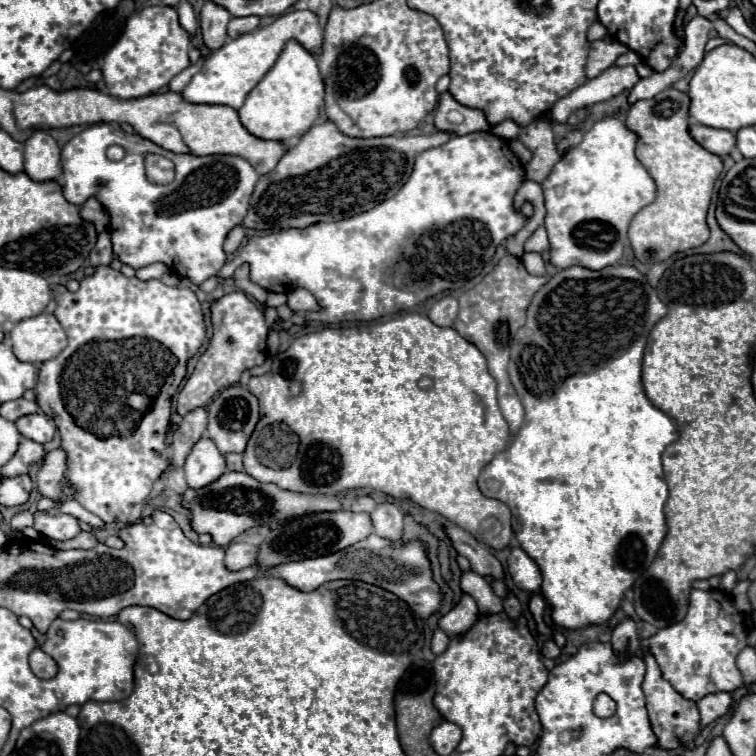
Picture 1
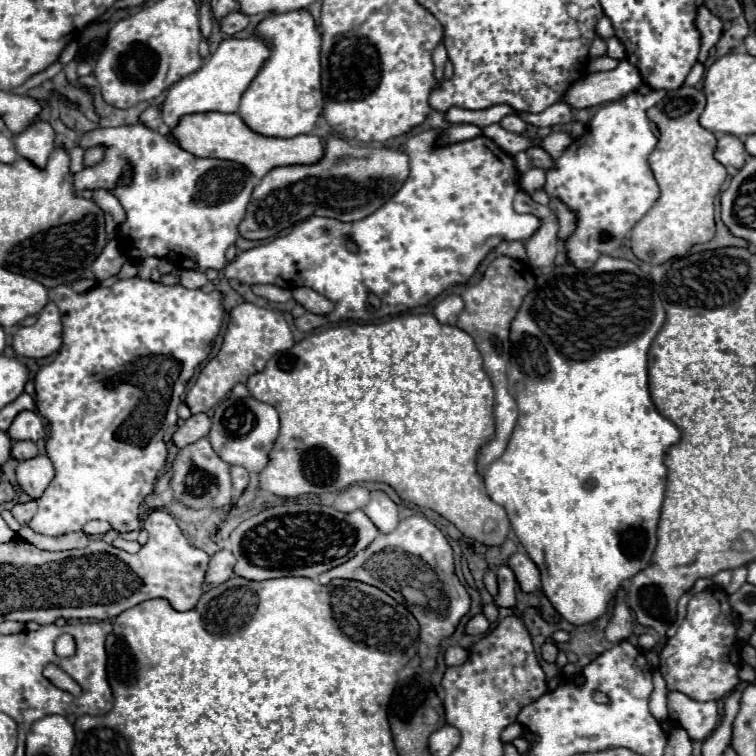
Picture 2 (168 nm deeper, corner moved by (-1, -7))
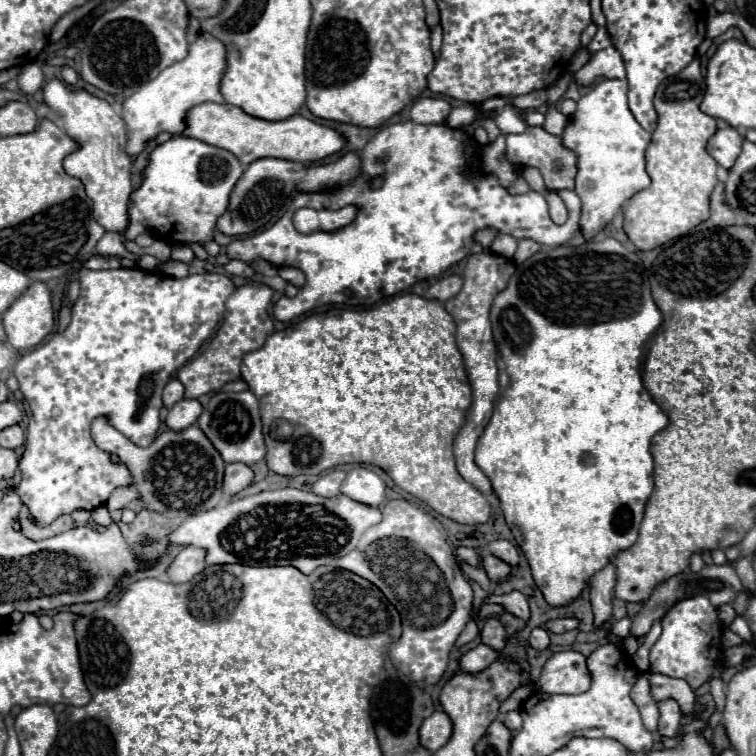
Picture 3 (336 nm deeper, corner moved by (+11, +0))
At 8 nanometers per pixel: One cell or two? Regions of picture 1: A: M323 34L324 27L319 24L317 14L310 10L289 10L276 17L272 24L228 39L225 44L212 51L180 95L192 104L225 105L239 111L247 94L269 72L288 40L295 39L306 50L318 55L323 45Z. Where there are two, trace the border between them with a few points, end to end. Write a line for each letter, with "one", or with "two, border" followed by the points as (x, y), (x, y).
A: one

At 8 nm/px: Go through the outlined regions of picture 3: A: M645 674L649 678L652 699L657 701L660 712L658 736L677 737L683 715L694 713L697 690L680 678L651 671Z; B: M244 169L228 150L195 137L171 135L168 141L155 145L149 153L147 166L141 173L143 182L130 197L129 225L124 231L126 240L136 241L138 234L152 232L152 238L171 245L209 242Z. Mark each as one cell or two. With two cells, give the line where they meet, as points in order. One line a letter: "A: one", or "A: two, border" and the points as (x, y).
A: two, border (657, 701), (666, 696), (671, 696), (677, 701), (683, 714)
B: one

